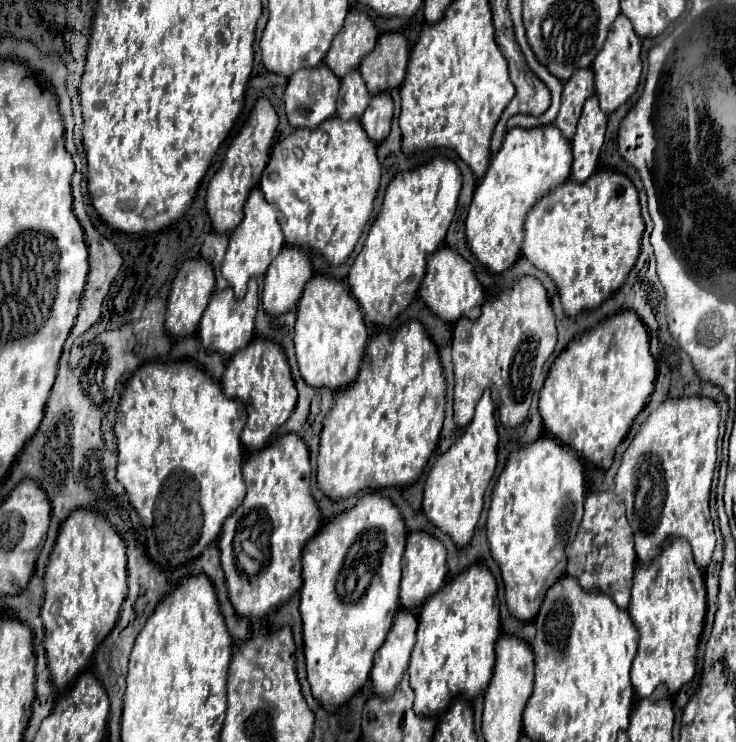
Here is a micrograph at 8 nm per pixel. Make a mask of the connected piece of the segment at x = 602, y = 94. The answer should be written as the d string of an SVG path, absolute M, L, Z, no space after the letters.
M619 14L611 26L611 32L607 34L607 40L601 52L595 56L593 66L591 66L595 74L595 94L601 102L603 112L611 114L635 92L641 78L641 70L643 70L639 52L641 52L641 38L635 34L629 18L625 14Z

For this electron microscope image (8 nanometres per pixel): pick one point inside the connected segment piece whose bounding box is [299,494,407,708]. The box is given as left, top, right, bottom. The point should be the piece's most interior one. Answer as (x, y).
(340, 640)

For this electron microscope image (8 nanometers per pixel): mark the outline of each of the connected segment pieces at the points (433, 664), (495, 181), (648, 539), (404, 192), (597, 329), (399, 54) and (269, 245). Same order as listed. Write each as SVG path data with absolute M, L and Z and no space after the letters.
M471 564L461 574L451 578L439 592L427 598L427 602L421 606L417 642L413 646L409 662L411 686L415 692L415 712L425 716L439 716L447 710L447 704L451 702L453 696L463 694L467 700L473 700L479 692L487 688L495 664L495 654L493 654L495 642L501 634L499 606L495 598L497 598L497 584L489 568L485 564Z
M555 124L537 128L511 128L499 152L491 158L485 176L479 180L469 214L465 234L473 254L491 270L503 272L521 254L523 222L531 206L551 188L563 184L571 172L571 144Z
M667 398L641 424L623 452L613 492L625 502L639 560L651 560L665 538L681 536L689 540L697 566L709 564L715 548L709 492L717 460L719 412L719 404L709 398Z
M435 156L427 164L421 164L413 170L397 172L393 176L393 180L387 184L381 210L377 212L375 220L371 222L365 244L363 244L361 252L357 254L357 258L353 260L353 266L347 276L351 292L359 300L359 306L361 306L367 322L389 326L397 318L397 314L403 312L411 304L411 300L415 298L419 284L423 280L425 256L435 252L445 242L447 228L449 228L455 208L457 208L459 192L461 192L461 172L459 172L457 164L445 156Z
M621 310L605 318L591 330L585 330L583 334L575 336L567 344L567 348L557 356L539 392L539 414L543 418L543 426L561 444L571 446L585 460L605 470L611 466L611 458L617 444L625 438L635 416L641 412L649 394L653 392L655 376L657 376L657 366L649 352L647 328L643 326L643 322L635 312Z
M401 32L379 36L375 50L361 62L359 72L369 92L385 92L399 86L405 78L409 60L409 42Z
M251 188L249 194L251 196L247 196L247 202L243 208L245 216L243 216L241 224L229 234L229 246L227 246L225 260L223 260L223 278L233 288L235 296L243 296L243 292L247 290L247 280L257 274L265 274L271 260L285 246L283 232L281 232L279 220L277 220L277 208L265 200L265 196L259 188Z

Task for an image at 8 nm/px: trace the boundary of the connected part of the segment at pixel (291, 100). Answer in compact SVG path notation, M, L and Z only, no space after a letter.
M319 64L315 68L303 68L289 76L287 88L285 88L285 112L295 128L317 128L327 116L335 116L335 100L339 90L339 78L331 68L325 64Z

